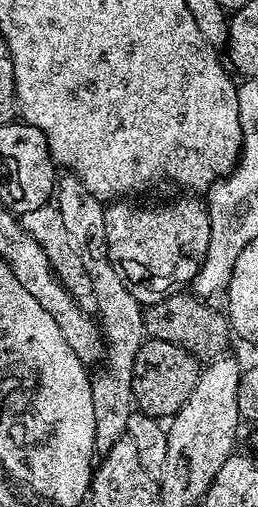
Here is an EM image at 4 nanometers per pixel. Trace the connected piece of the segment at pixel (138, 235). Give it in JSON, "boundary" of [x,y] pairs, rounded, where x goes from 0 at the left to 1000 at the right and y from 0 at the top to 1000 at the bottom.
{"boundary":[[[713,381],[671,400],[620,400],[609,408],[554,408],[543,396],[450,396],[411,414],[411,483],[419,511],[442,523],[442,538],[473,546],[488,570],[547,598],[620,598],[651,582],[709,576],[760,548],[783,515],[798,515],[798,491],[814,491],[814,428],[806,402],[787,391]]]}

